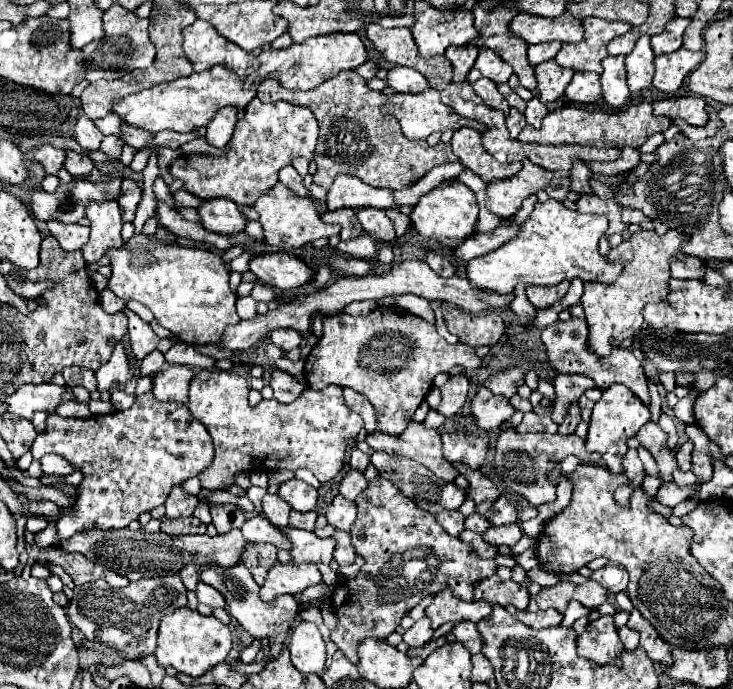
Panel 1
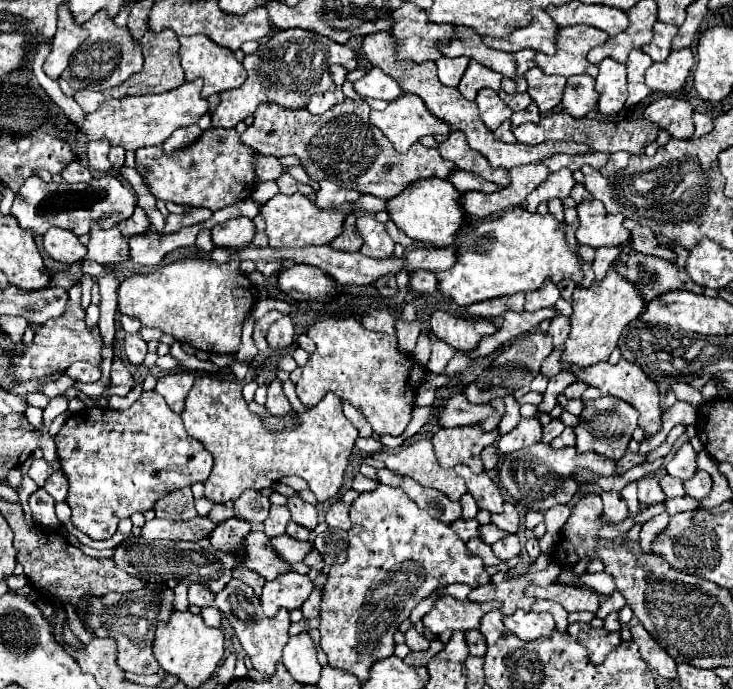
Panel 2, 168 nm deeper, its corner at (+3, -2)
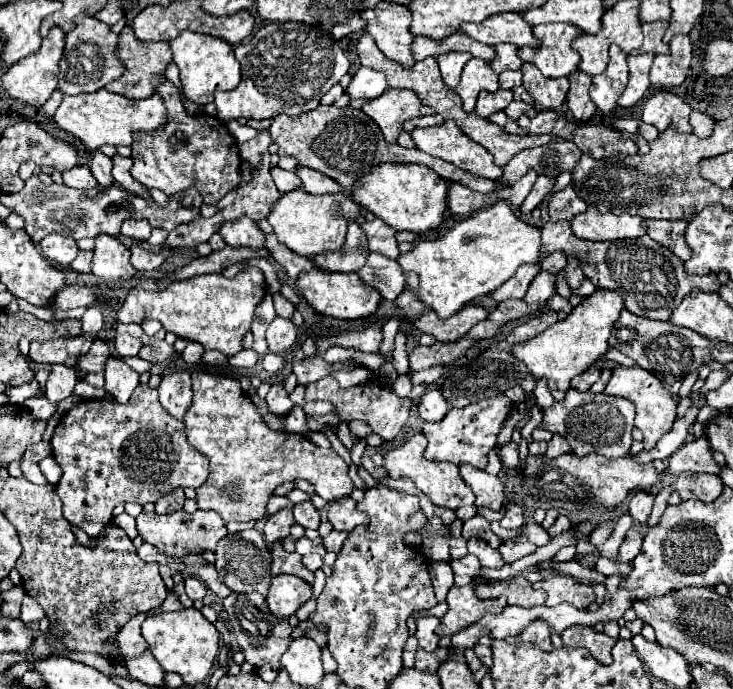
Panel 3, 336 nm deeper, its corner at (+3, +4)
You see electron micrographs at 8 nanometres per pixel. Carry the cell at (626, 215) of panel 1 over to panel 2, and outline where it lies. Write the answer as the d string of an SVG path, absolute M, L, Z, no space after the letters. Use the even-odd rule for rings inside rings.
M625 221L625 227L631 231L631 237L633 237L633 249L637 253L643 253L643 255L655 255L655 257L661 257L661 259L669 259L673 261L675 259L675 251L673 249L667 249L663 245L659 245L655 241L655 235L649 227L643 227L635 221Z

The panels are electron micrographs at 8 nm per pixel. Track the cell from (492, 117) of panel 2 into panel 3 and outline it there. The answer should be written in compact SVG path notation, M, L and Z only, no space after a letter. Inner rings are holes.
M501 89L495 91L495 93L481 91L479 97L477 97L475 113L477 113L479 117L489 117L491 113L503 111L511 101L513 101L513 93L511 93L511 91L501 91Z

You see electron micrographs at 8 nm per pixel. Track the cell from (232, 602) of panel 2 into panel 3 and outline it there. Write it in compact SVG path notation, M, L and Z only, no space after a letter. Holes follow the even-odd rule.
M231 593L225 601L225 611L229 613L231 629L237 637L237 643L245 655L245 661L251 663L255 669L263 665L271 665L271 669L281 669L281 655L287 651L291 643L291 625L289 621L279 621L271 615L271 611L265 605L265 597L259 593Z

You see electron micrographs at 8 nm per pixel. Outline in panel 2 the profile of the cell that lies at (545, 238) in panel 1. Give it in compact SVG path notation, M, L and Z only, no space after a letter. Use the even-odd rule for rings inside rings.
M515 207L515 209L507 211L505 215L501 215L499 219L485 221L475 231L461 235L457 239L457 247L459 247L457 263L449 271L437 271L439 291L443 295L447 295L449 299L453 299L457 305L467 307L477 301L513 295L517 291L527 293L527 291L543 289L547 279L553 283L561 283L563 279L571 279L573 283L581 283L583 281L583 261L577 251L569 249L565 231L567 231L565 221L557 221L551 213L545 213L545 215L529 213L523 207Z

